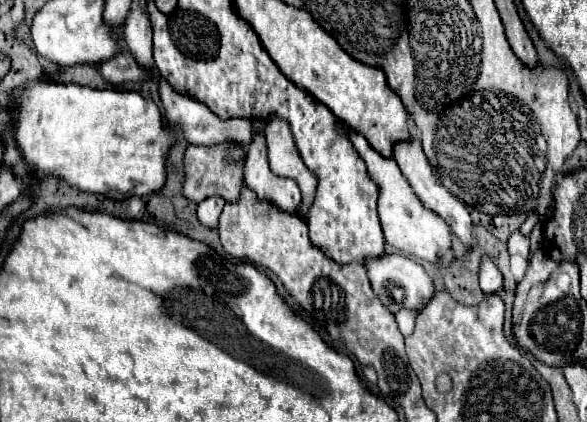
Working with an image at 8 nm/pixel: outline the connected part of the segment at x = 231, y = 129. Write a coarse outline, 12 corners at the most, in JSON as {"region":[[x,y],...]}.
{"region":[[163,78],[165,116],[191,144],[253,142],[249,120],[223,122]]}

